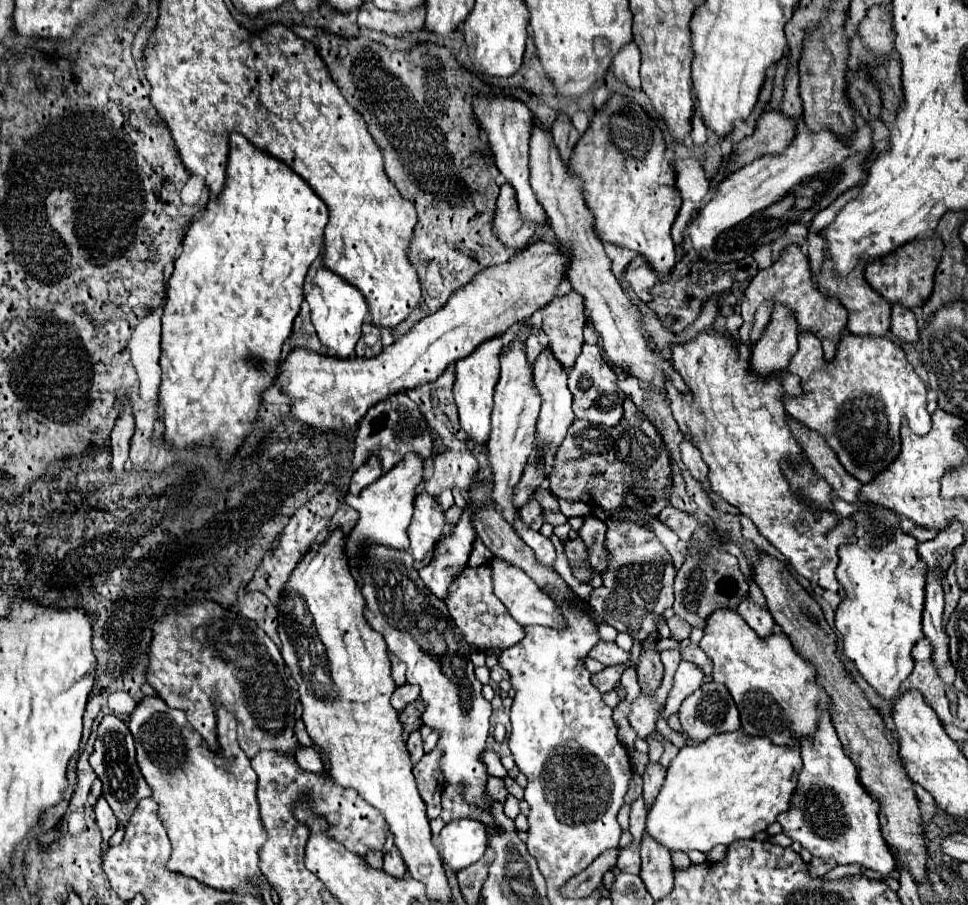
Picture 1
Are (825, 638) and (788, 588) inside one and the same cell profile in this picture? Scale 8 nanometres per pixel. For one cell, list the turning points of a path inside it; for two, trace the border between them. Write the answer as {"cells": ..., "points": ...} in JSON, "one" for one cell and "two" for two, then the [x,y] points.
{"cells":"one","points":[[801,617]]}

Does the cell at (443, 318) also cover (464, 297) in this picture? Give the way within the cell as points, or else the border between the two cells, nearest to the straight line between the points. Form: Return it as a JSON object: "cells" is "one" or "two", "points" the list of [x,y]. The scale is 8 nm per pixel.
{"cells":"one","points":[[452,323]]}

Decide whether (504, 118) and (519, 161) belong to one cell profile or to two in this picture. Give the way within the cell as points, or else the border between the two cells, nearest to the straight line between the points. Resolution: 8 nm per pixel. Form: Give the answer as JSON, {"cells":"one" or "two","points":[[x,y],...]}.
{"cells":"one","points":[[510,139]]}

